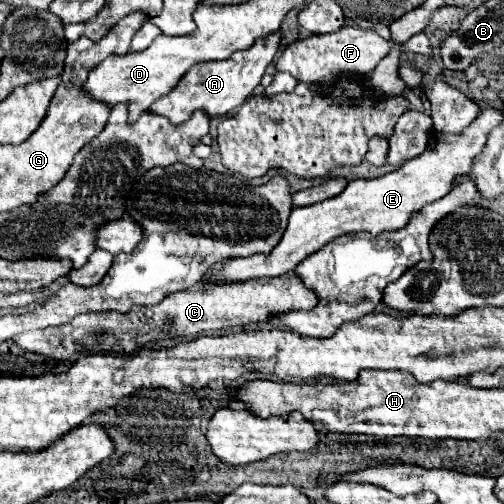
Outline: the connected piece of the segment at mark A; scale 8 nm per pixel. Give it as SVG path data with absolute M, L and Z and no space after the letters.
M274 32L268 38L260 38L256 40L256 44L250 50L240 50L234 52L230 58L226 60L210 60L210 62L200 62L196 66L192 66L176 84L176 88L172 88L172 92L164 94L160 100L156 100L148 112L156 114L156 116L164 116L168 118L172 124L182 124L186 122L192 112L196 110L204 110L208 114L208 118L220 118L226 116L230 110L238 108L240 104L244 104L246 98L252 96L254 88L260 84L262 74L266 70L266 66L272 62L274 54L278 52L280 46L280 32Z

